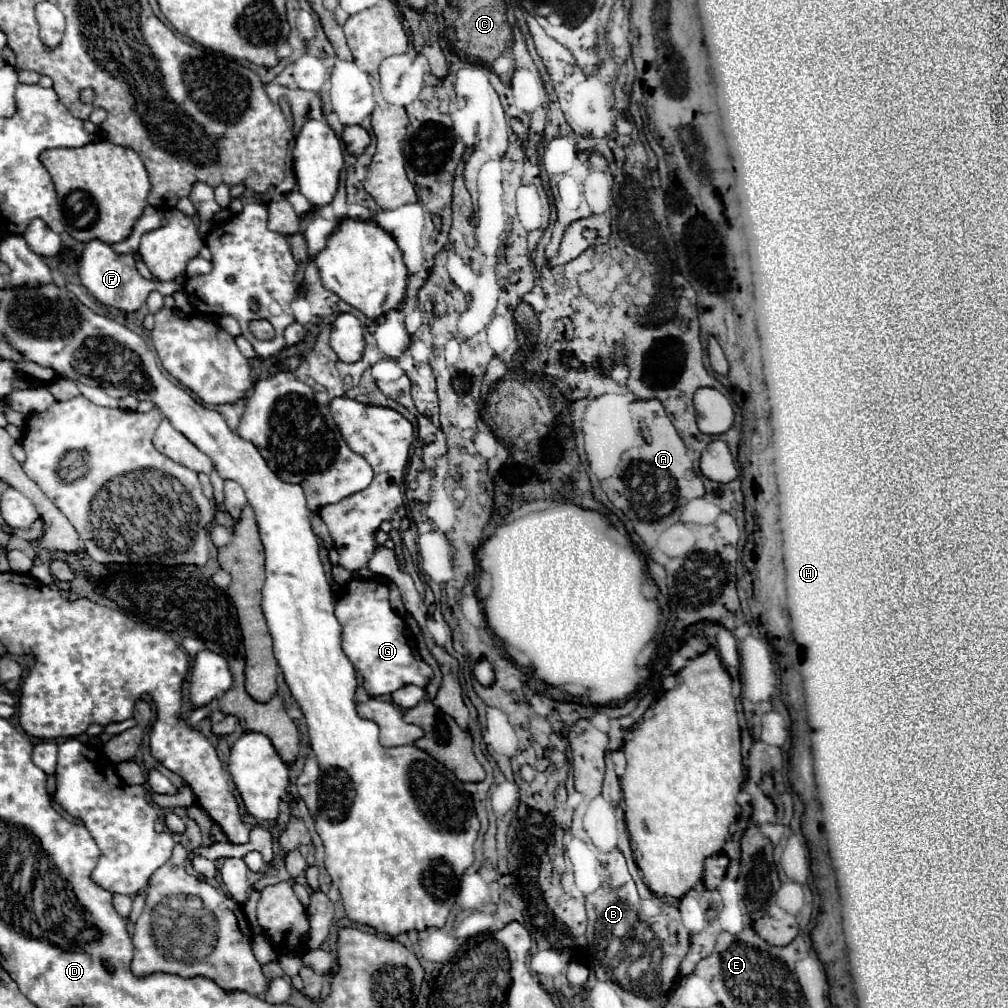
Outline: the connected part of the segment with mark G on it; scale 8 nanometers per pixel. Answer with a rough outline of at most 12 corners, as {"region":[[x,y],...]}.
{"region":[[380,581],[336,603],[342,647],[370,697],[426,687],[430,665]]}

